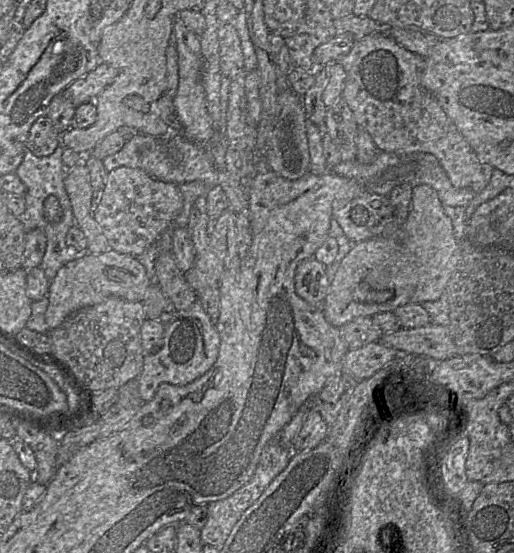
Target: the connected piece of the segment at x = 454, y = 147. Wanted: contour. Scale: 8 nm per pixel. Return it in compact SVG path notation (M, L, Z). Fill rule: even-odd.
M376 32L357 40L352 49L340 59L340 63L347 72L347 79L341 97L353 112L359 129L365 130L372 137L379 152L394 153L397 155L431 154L438 160L440 166L444 169L448 179L454 187L469 188L476 193L480 193L487 186L494 168L478 159L476 153L450 120L437 99L422 85L422 74L425 69L424 58L402 47L387 32Z

